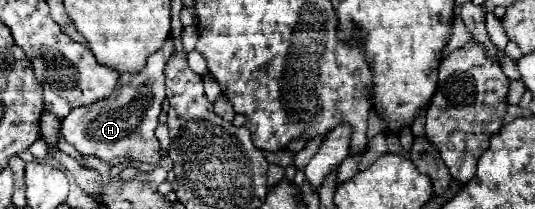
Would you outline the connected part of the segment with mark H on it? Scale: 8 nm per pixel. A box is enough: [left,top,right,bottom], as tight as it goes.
[60,38,172,166]

